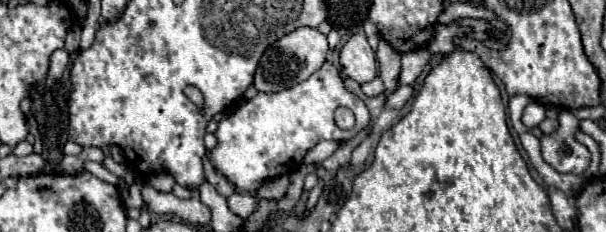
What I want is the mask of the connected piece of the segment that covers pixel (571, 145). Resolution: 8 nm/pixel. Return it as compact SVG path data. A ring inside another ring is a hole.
M560 112L558 130L550 136L542 136L542 158L562 174L582 176L590 166L590 152L586 146L574 140L574 134L568 134L568 112Z

